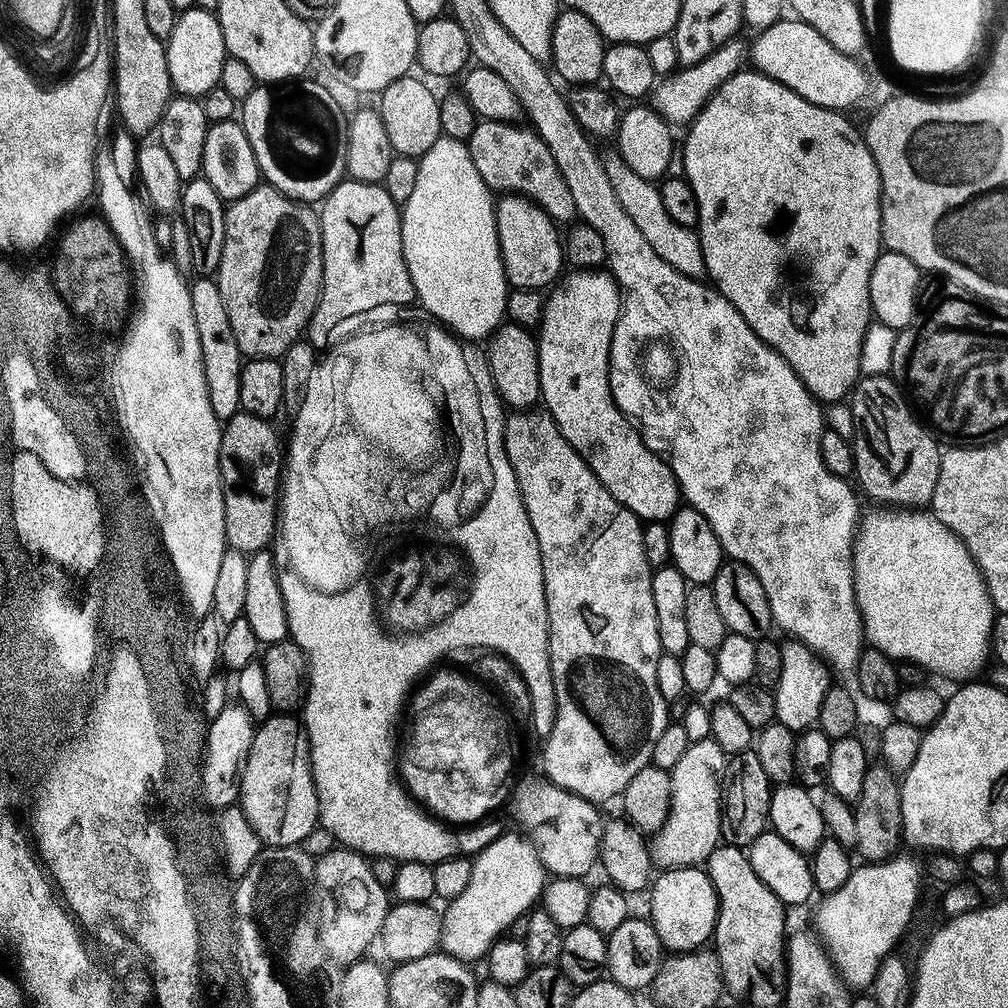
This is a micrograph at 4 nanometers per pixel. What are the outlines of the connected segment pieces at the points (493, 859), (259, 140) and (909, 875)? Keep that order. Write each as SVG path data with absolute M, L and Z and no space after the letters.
M505 831L490 846L477 852L472 860L470 883L458 898L447 901L443 909L444 933L440 939L443 951L465 962L487 957L492 943L507 933L519 915L533 911L532 903L544 895L546 873L536 848L519 831Z
M308 79L283 86L257 86L242 102L242 123L261 177L292 200L320 202L345 179L348 130L346 112L344 116L339 102L322 85Z
M897 854L880 864L864 862L853 867L850 878L846 878L846 886L827 893L816 908L814 932L849 989L864 990L871 985L881 962L893 955L895 948L892 947L912 920L912 911L920 896L922 864L904 855Z

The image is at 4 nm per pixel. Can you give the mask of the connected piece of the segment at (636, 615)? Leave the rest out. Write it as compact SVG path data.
M546 410L509 411L504 421L504 449L506 458L514 470L514 478L518 478L518 490L522 494L522 502L526 506L530 526L534 526L534 534L538 538L538 550L542 558L542 591L546 594L544 611L548 613L548 653L556 695L556 721L550 734L543 741L543 775L553 784L562 786L593 802L612 800L615 796L617 799L626 790L630 778L634 778L638 770L652 764L654 742L658 742L662 730L666 730L666 726L670 723L669 701L664 700L658 690L657 667L662 653L658 642L658 614L654 610L654 593L650 590L654 569L650 566L650 562L646 562L646 553L642 550L644 524L640 517L618 503L610 494L610 490L606 490L606 486L602 486L594 470L590 470L587 460L580 457L578 450L574 450L574 446L570 446L566 438L562 438L562 430L558 430L554 418Z

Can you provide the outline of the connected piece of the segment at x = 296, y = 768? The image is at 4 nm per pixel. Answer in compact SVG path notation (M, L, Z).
M272 714L255 729L245 774L241 778L238 804L243 819L244 816L248 819L254 836L269 848L300 846L318 827L320 818L320 803L308 753L308 733L304 731L303 723L294 717L292 714Z

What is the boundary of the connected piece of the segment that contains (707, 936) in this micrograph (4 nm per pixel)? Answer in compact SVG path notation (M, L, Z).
M703 867L670 868L661 871L650 885L651 892L647 915L669 953L692 952L695 948L705 947L713 939L720 903Z

